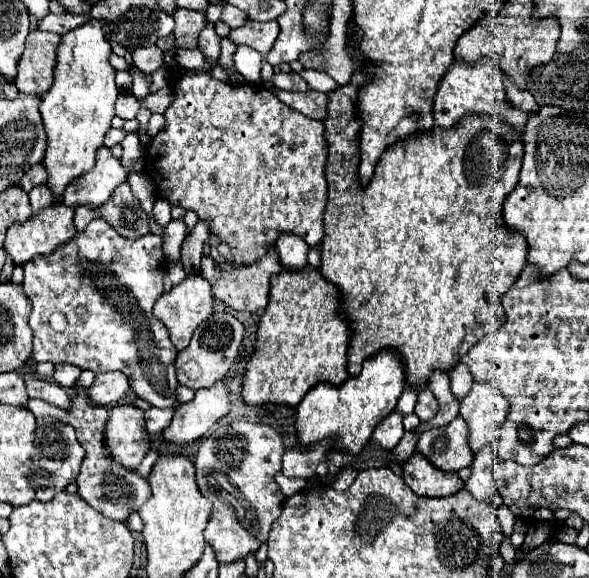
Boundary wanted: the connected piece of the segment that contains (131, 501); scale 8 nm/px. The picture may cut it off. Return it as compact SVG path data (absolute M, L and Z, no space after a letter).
M81 387L81 389L75 391L75 395L71 397L69 409L55 407L55 405L41 401L41 399L29 399L27 409L33 411L37 417L57 417L59 421L63 421L63 423L67 423L75 429L77 439L79 439L81 447L85 449L85 459L83 459L81 473L79 473L75 485L77 485L77 493L85 501L89 501L89 505L93 505L93 509L97 509L99 513L103 513L109 519L125 521L151 495L151 487L149 487L149 481L145 477L141 477L133 469L123 467L121 463L117 463L109 455L109 447L105 445L105 439L103 439L105 437L105 425L107 425L107 419L109 419L109 409L103 407L103 405L91 403L89 387Z

